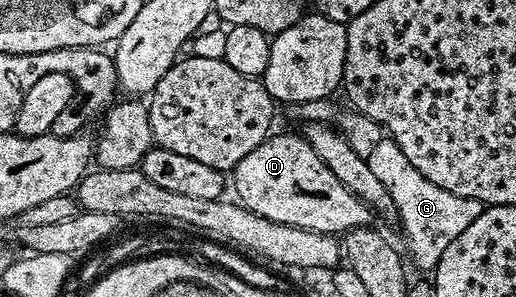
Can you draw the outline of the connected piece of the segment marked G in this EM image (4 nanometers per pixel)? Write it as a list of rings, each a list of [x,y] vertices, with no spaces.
[[[390,137],[379,141],[366,161],[371,172],[382,181],[383,187],[391,195],[394,212],[401,221],[406,237],[405,245],[410,254],[406,251],[408,262],[426,273],[432,272],[451,241],[457,239],[482,214],[485,206],[477,199],[455,195],[424,178]]]

